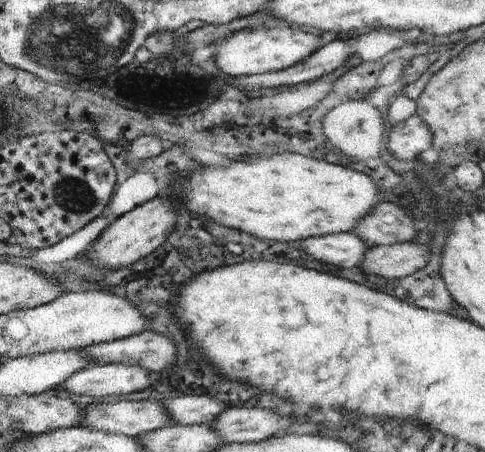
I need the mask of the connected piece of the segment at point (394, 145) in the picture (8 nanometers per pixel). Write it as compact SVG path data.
M415 113L411 118L388 128L385 141L393 157L415 162L421 152L431 147L432 134Z

